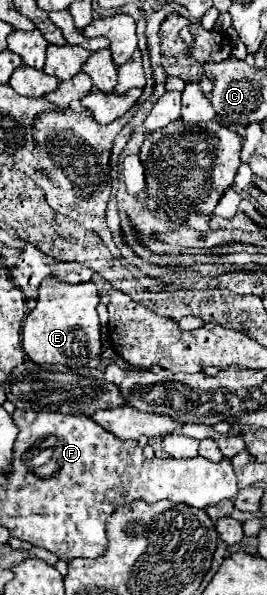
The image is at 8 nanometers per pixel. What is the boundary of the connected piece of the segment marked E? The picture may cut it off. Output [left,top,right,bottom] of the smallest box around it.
[22,276,100,368]

